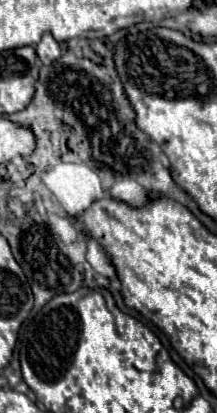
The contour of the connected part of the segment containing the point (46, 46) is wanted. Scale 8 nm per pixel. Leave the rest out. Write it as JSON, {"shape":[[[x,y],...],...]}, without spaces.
{"shape":[[[44,33],[40,43],[36,45],[36,55],[40,57],[40,61],[44,63],[44,59],[58,59],[60,57],[60,45],[54,41],[54,37],[50,33]]]}

